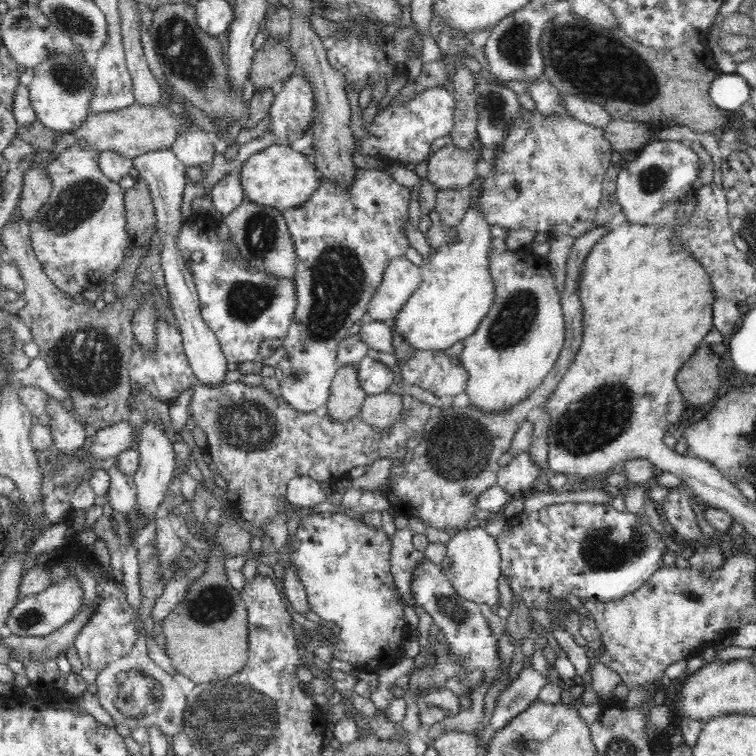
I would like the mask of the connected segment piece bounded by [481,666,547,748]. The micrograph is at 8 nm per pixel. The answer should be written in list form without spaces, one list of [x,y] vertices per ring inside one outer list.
[[[530,666],[523,668],[508,686],[504,686],[506,691],[500,691],[494,704],[491,722],[481,736],[482,746],[486,748],[496,730],[506,726],[520,712],[524,712],[538,698],[538,692],[546,683],[546,678]]]

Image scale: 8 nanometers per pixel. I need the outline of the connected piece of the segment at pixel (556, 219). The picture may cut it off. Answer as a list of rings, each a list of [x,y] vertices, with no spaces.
[[[525,110],[524,114],[522,114],[522,118],[520,118],[520,122],[508,129],[505,141],[495,152],[495,162],[493,167],[481,186],[479,194],[480,212],[484,215],[484,218],[489,225],[498,225],[503,229],[526,229],[546,234],[548,238],[559,236],[578,237],[592,227],[596,214],[598,214],[598,204],[600,204],[600,201],[602,200],[602,188],[604,188],[602,180],[604,174],[606,174],[608,168],[610,168],[610,156],[612,156],[612,147],[610,147],[610,142],[604,138],[604,131],[602,131],[602,129],[592,127],[584,122],[577,122],[573,117],[570,117],[566,113],[556,116],[556,118],[545,118],[536,111],[528,112],[528,110]]]

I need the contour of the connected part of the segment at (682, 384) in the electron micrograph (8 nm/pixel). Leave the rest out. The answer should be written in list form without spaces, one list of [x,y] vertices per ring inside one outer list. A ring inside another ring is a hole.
[[[700,345],[676,372],[676,385],[686,403],[707,407],[720,395],[718,355],[709,345]]]

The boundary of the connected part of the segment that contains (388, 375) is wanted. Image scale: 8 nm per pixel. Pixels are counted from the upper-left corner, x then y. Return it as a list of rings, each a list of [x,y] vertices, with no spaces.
[[[365,356],[357,364],[358,381],[367,395],[385,393],[394,382],[394,374],[388,365]]]

